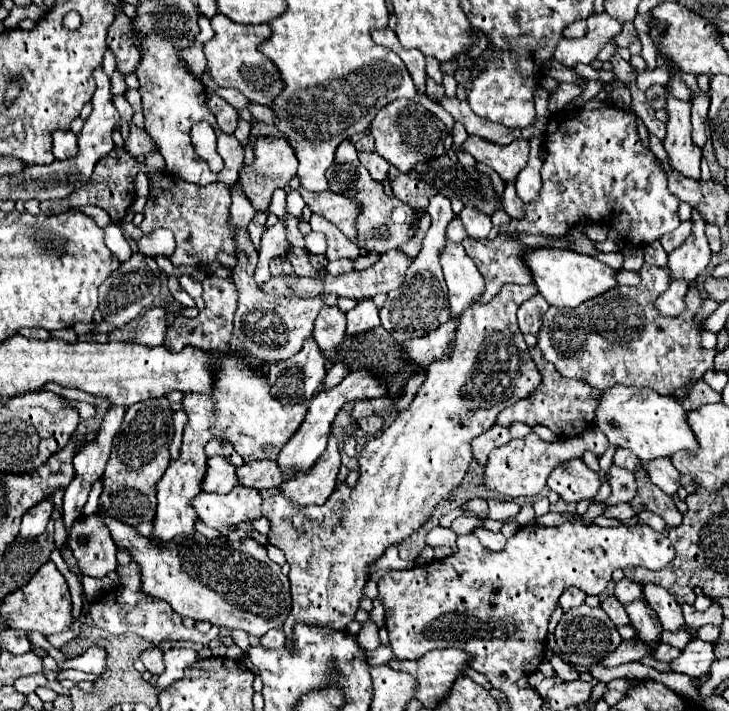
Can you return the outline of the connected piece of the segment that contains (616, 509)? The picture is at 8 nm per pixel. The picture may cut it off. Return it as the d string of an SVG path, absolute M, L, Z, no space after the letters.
M617 504L617 506L609 506L609 510L605 512L607 518L621 518L621 520L631 520L635 518L635 512L631 510L629 504Z

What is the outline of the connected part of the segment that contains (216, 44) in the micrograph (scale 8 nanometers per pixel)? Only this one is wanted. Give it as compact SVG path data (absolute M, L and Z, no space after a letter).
M215 14L211 18L211 26L215 30L215 36L203 44L203 50L207 58L207 72L213 78L213 82L217 86L237 88L249 100L267 106L283 90L283 80L279 76L279 70L271 62L267 62L267 58L257 50L257 46L271 36L271 28L267 24L257 24L257 26L235 24L223 14Z

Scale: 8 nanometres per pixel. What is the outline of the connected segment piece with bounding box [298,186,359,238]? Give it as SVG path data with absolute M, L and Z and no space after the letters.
M302 186L298 187L298 192L313 214L321 214L331 224L335 224L347 238L355 238L355 218L359 216L359 202L355 198L345 198L333 192L315 194Z

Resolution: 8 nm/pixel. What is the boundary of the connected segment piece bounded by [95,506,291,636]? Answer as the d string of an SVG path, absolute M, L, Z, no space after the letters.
M97 506L95 514L107 522L113 542L119 550L127 550L131 560L141 568L141 588L149 598L165 600L177 614L189 616L193 620L209 620L215 626L229 628L229 630L245 630L247 634L255 636L255 632L267 632L271 628L279 628L291 610L291 592L289 592L289 578L281 574L281 566L271 562L263 544L243 538L231 542L227 536L217 540L209 540L201 534L183 534L183 538L173 538L159 546L149 536L141 536L133 526L127 526L107 514L103 506Z

